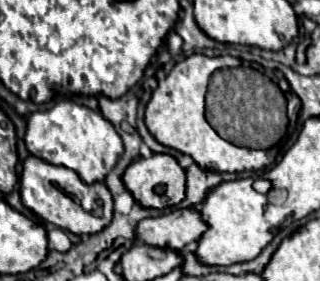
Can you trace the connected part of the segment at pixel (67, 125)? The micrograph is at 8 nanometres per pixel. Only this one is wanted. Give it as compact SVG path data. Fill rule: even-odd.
M59 101L47 111L31 113L25 145L35 157L73 169L85 183L103 181L123 153L123 143L115 127L99 111L87 109L75 101Z

